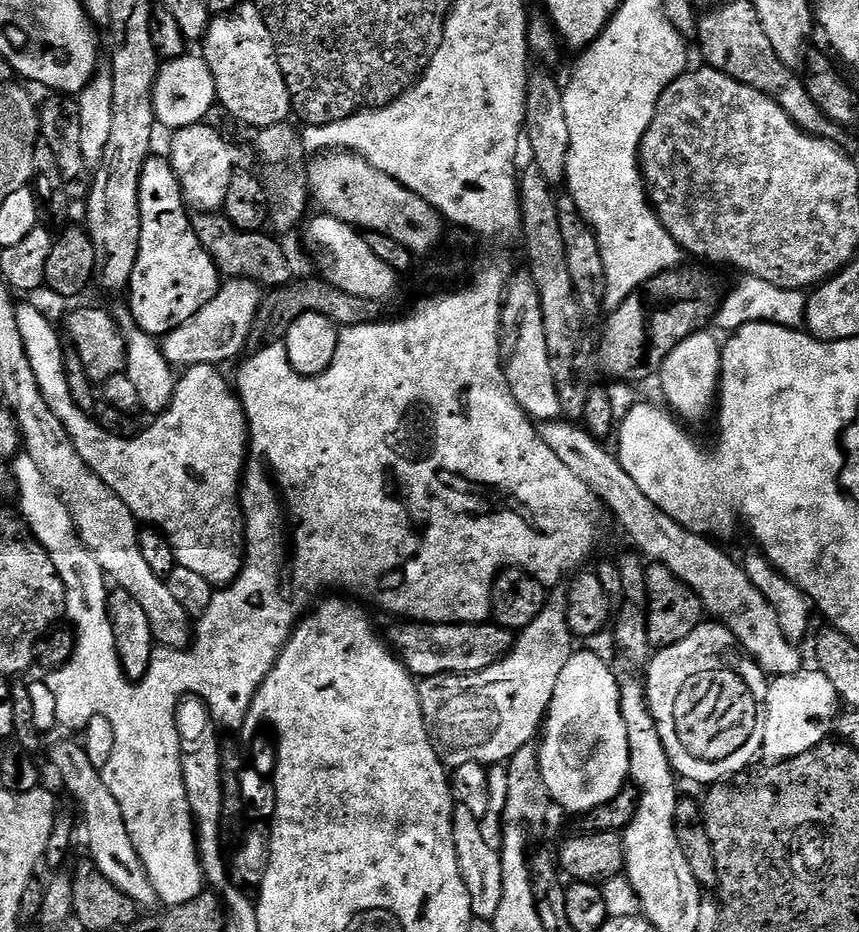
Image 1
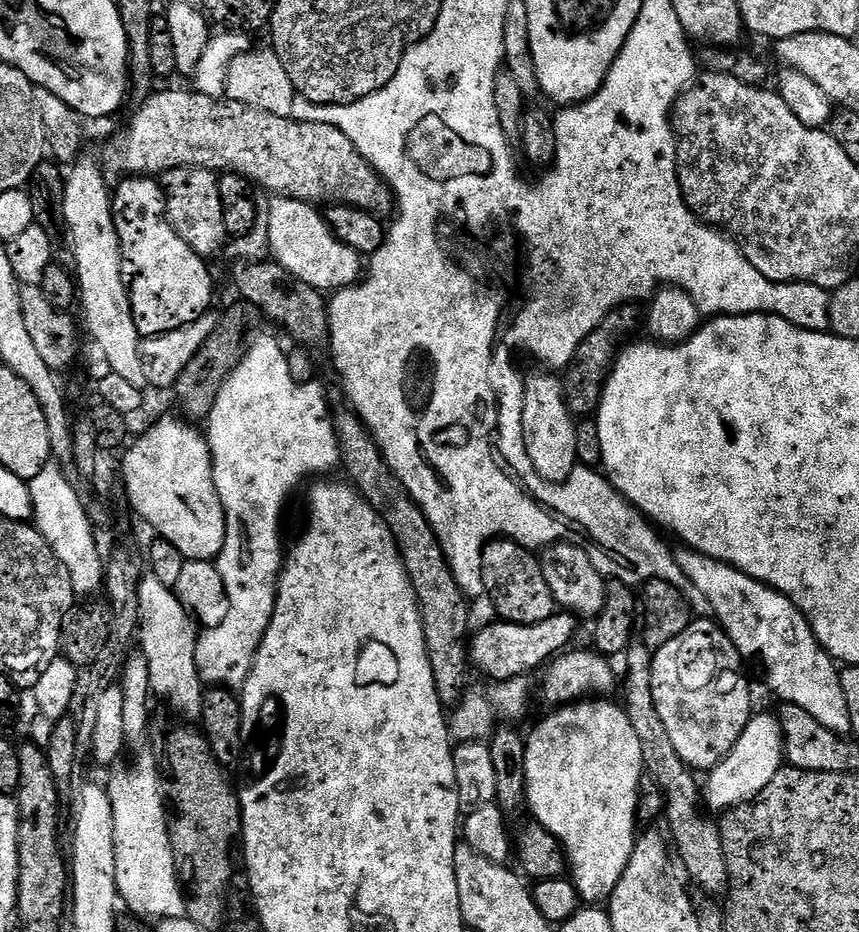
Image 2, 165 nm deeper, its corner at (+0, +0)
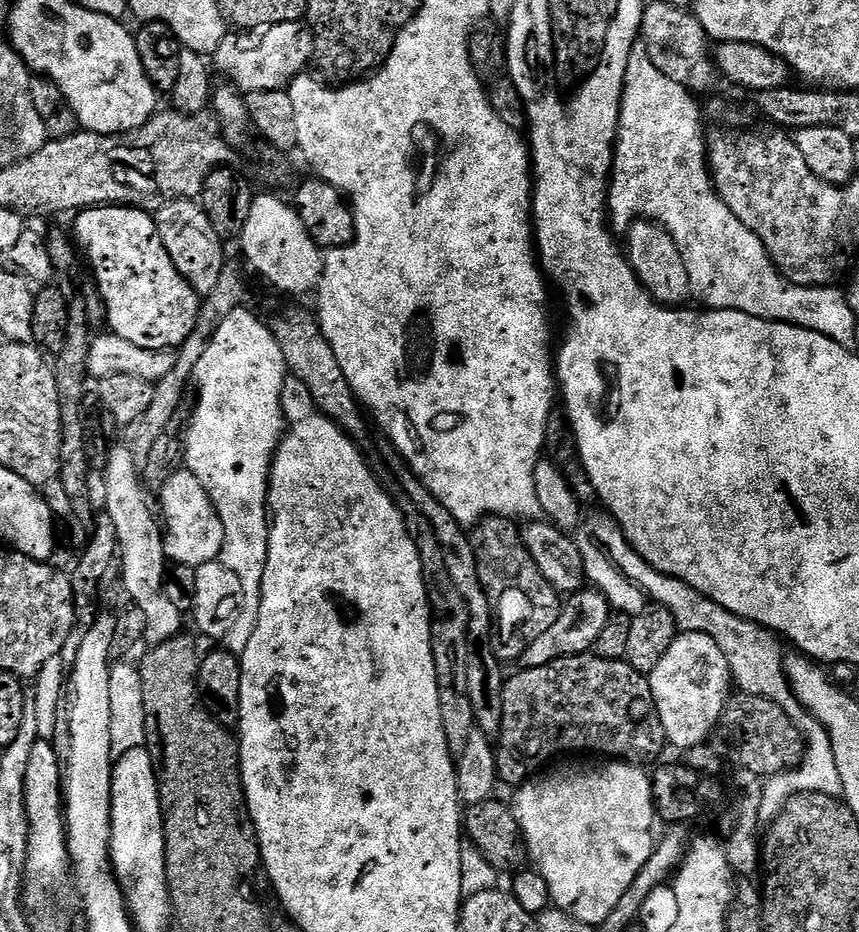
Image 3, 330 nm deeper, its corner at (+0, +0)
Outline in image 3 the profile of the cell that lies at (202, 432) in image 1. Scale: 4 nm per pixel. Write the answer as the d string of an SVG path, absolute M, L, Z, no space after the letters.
M187 470L174 473L166 486L158 493L159 511L162 513L164 532L164 555L176 564L185 564L188 570L194 570L200 564L217 559L224 545L224 527L216 513L216 507L206 494L202 482Z

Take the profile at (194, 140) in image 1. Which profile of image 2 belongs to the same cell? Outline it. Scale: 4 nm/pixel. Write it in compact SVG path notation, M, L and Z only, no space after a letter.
M179 168L165 172L162 187L168 201L168 220L174 226L178 238L198 255L211 258L215 252L223 253L228 231L224 225L224 207L217 173L207 168Z

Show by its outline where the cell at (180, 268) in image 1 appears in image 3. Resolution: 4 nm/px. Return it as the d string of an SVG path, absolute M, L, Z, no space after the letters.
M97 206L83 209L75 217L74 240L87 267L88 264L92 267L92 276L96 279L95 291L104 301L106 324L109 324L107 327L135 346L142 346L142 350L176 350L194 330L202 298L192 289L190 282L178 274L174 262L170 262L170 254L166 254L166 246L162 246L155 219L136 207L140 206Z

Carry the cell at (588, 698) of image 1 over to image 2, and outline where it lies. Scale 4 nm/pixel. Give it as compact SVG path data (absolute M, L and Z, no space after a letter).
M600 698L595 702L577 702L555 709L553 716L548 717L542 724L538 725L526 740L526 790L528 791L528 812L535 823L541 824L557 844L564 850L567 867L570 869L570 879L576 885L576 890L581 901L588 906L596 906L607 901L612 891L618 886L628 863L632 858L632 851L636 849L638 839L638 809L642 795L640 779L645 779L644 763L642 762L642 745L638 743L638 734L634 734L634 726L630 726L630 718L624 712L619 703L608 704L607 699Z

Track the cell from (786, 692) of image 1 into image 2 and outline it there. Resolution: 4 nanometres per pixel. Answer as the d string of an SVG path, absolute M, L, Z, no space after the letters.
M753 715L734 750L721 764L707 773L708 781L703 781L702 800L707 811L712 814L723 814L744 804L751 804L763 794L766 786L770 786L770 782L774 782L774 778L785 764L784 731L780 728L779 719L775 715Z

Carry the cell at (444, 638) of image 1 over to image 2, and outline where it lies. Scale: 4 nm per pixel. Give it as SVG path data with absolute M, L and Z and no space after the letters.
M557 614L537 624L488 624L470 640L470 664L473 669L485 672L492 682L512 680L515 676L528 676L541 664L547 665L557 654L569 647L576 632L577 617Z

